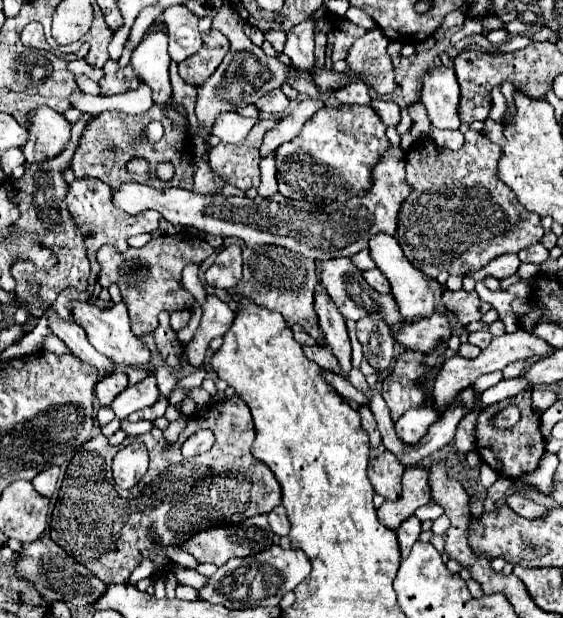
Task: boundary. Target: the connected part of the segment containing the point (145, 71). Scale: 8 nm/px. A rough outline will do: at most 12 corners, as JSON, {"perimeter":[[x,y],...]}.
{"perimeter":[[150,32],[132,52],[132,68],[152,88],[154,102],[186,122],[164,102],[168,82],[168,34]]}

